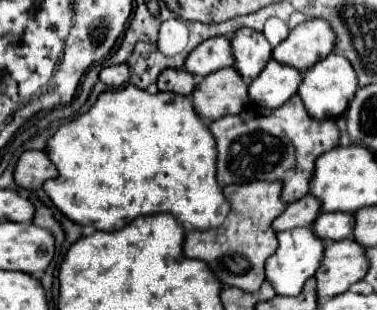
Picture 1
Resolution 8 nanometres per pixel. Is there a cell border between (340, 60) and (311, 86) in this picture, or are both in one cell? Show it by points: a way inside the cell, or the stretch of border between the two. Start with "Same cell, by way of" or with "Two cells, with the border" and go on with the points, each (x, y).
Same cell, by way of (333, 75)

